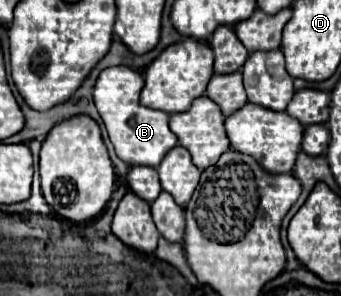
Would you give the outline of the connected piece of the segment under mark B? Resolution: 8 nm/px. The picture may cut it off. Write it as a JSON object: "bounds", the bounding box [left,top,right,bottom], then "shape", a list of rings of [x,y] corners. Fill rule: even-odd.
{"bounds":[94,65,178,167],"shape":[[[118,65],[118,67],[108,67],[100,73],[96,85],[94,85],[94,103],[96,109],[106,125],[108,137],[116,149],[116,155],[128,163],[128,165],[148,165],[148,167],[158,167],[164,155],[176,147],[178,139],[168,127],[168,115],[164,111],[148,109],[138,103],[140,91],[144,85],[142,73]]]}

